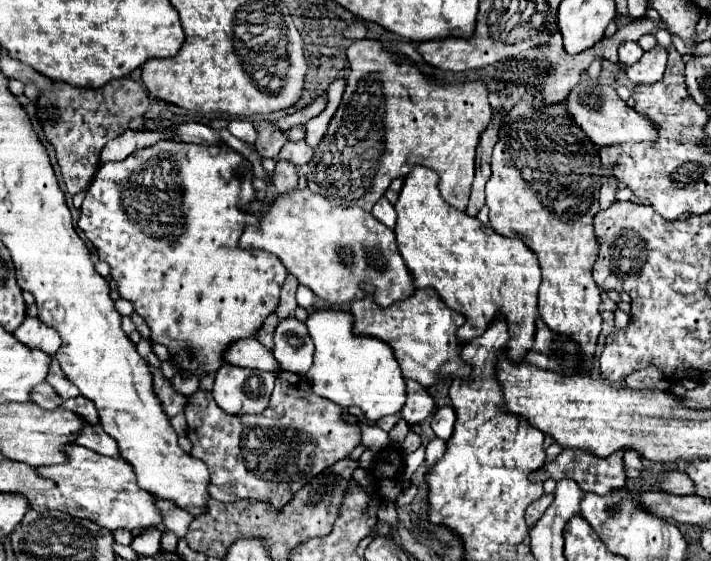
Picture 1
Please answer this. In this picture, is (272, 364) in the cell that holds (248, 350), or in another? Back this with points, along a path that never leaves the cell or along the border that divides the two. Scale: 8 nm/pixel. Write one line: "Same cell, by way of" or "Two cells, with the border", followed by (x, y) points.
Same cell, by way of (260, 358)

